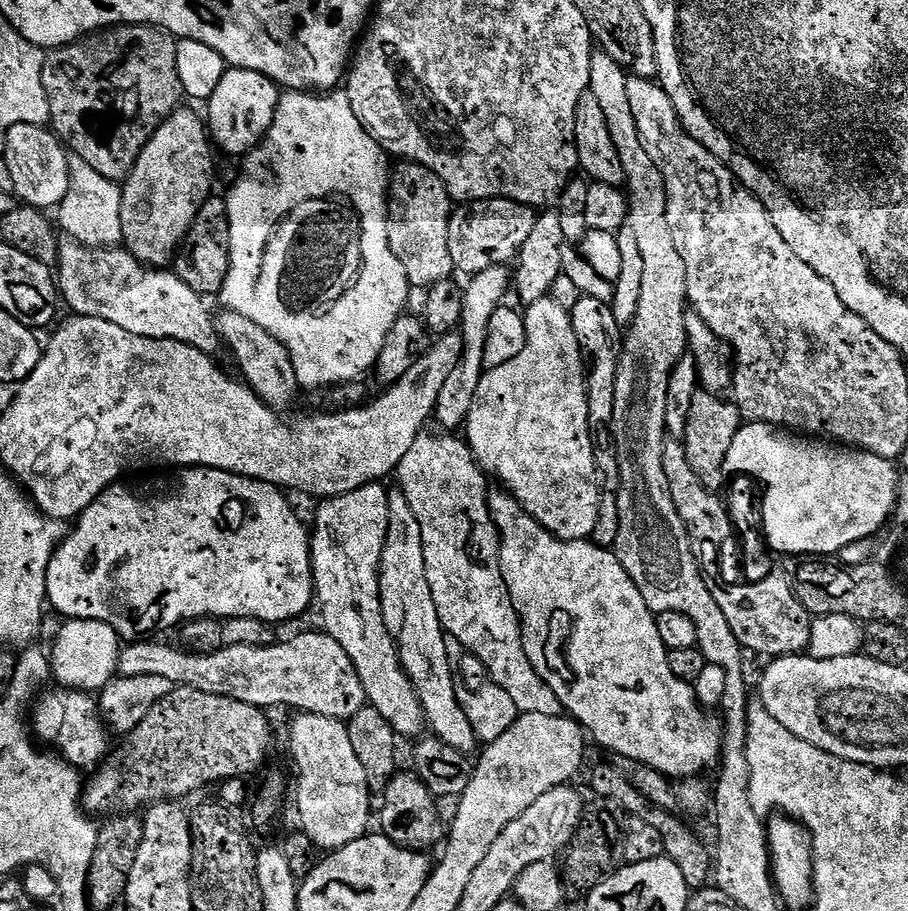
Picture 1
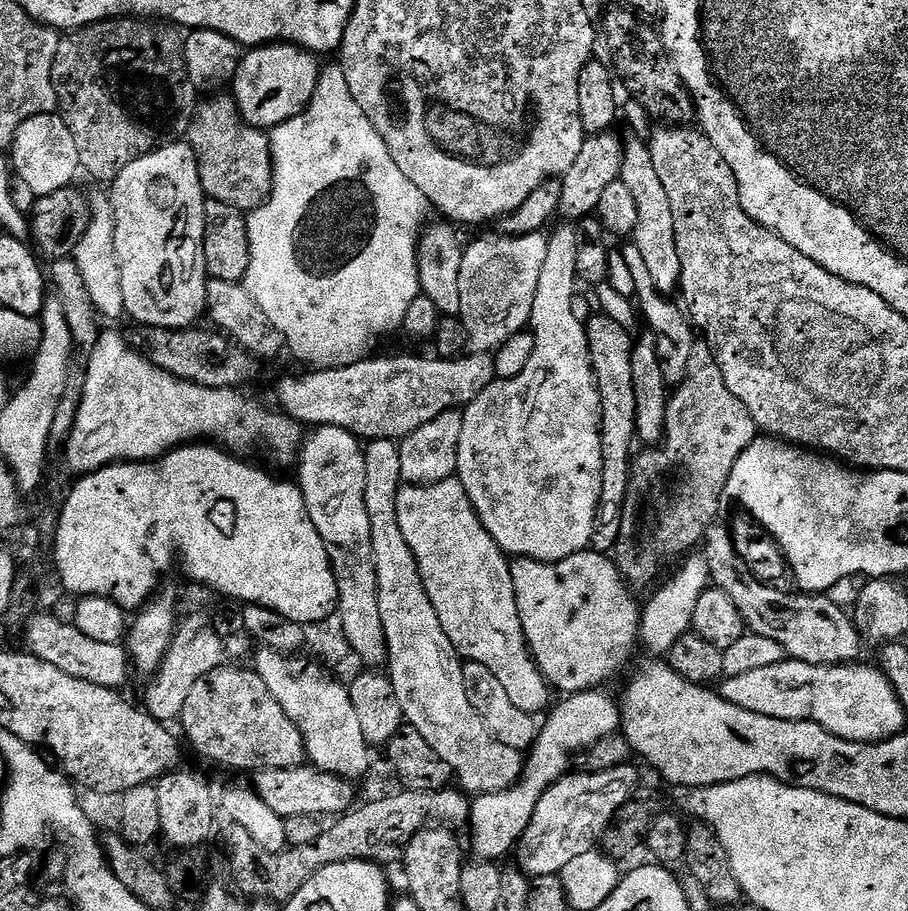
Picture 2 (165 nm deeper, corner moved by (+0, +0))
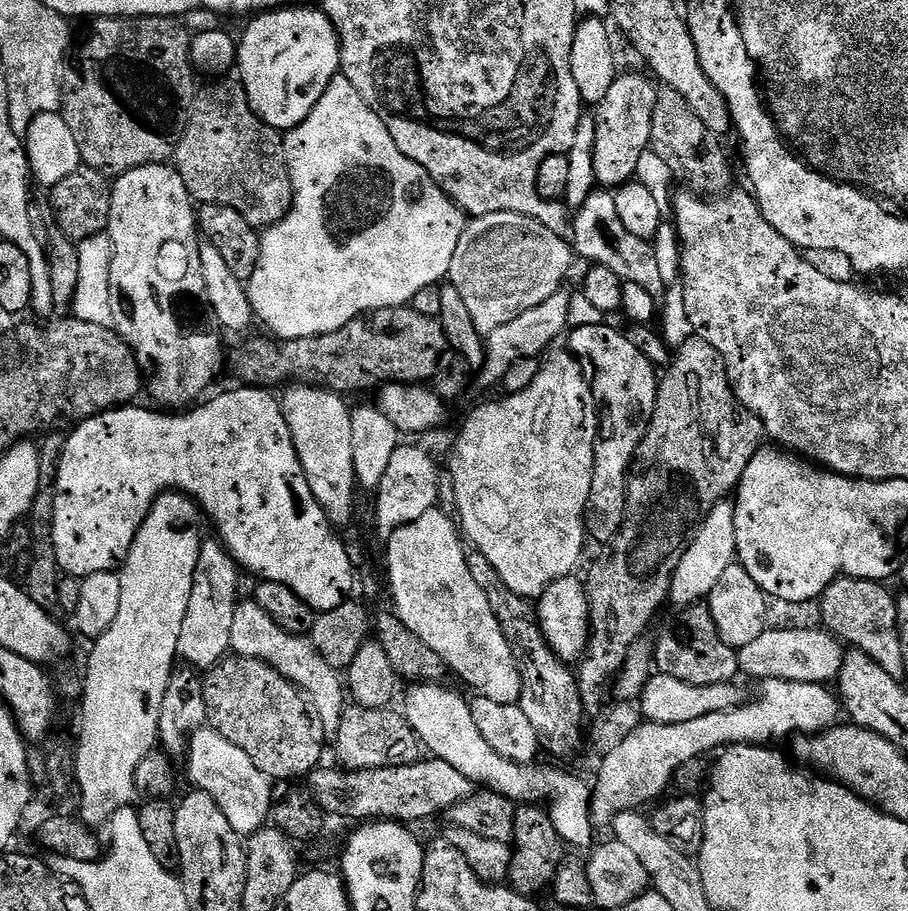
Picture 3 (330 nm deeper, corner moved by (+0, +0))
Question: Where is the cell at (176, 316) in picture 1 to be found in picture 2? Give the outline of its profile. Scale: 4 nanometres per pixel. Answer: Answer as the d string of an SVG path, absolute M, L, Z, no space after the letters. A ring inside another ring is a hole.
M468 352L455 358L431 358L432 360L427 360L424 356L375 356L359 360L353 364L341 364L331 368L308 370L305 371L308 372L305 376L288 376L285 380L278 381L276 384L276 400L280 403L278 405L279 411L290 419L298 421L301 426L319 426L321 428L334 426L335 428L346 430L352 436L364 442L374 440L395 440L399 442L405 440L410 434L414 434L414 430L426 426L426 422L434 422L434 418L438 418L438 414L460 410L471 404L472 400L478 398L478 394L482 394L482 390L486 390L486 386L490 386L493 380L496 379L496 361L492 352Z

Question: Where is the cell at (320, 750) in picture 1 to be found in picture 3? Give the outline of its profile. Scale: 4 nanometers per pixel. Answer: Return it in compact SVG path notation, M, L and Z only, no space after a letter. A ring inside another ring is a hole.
M241 600L234 610L234 623L230 630L231 651L238 656L252 656L265 660L270 667L278 670L290 683L300 689L308 698L312 711L316 713L325 733L334 734L346 707L346 684L341 673L330 666L318 652L307 635L287 632L262 610L253 600Z

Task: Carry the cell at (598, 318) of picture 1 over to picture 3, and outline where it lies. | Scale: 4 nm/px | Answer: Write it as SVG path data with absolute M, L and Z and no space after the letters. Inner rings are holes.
M602 323L573 328L570 332L572 355L590 368L592 364L596 371L596 377L593 375L590 383L598 405L598 435L584 526L587 535L591 539L593 536L604 546L611 545L624 524L624 505L628 503L628 474L656 405L655 391L644 392L648 384L648 376L644 373L644 356L623 331L615 332L608 327L607 323Z

